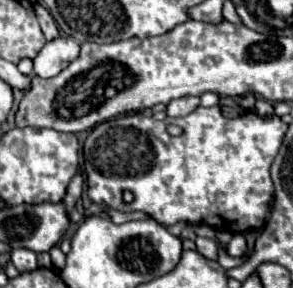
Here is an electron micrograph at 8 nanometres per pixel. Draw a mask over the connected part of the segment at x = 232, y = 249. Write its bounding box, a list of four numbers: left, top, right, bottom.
[229,235,247,257]

